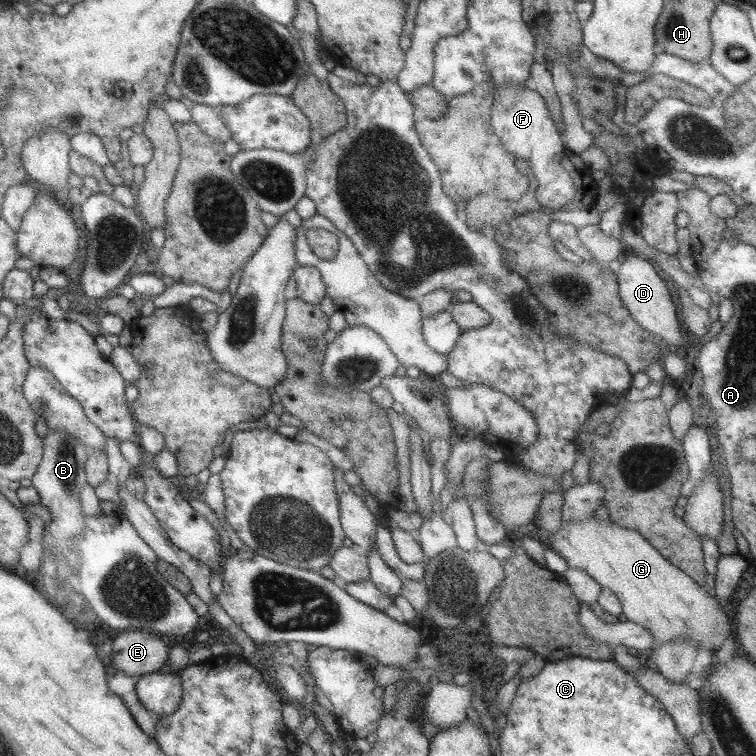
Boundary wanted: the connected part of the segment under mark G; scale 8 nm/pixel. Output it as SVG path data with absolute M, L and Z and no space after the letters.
M589 516L584 522L577 524L561 524L554 534L549 534L547 544L550 550L561 557L567 567L574 567L585 574L589 574L599 586L607 588L615 593L621 603L622 612L627 621L632 624L643 626L652 635L651 650L657 645L667 643L673 638L689 638L695 641L695 645L703 645L709 652L716 652L721 642L729 637L728 633L733 628L725 614L725 610L717 600L702 590L692 578L681 570L672 566L661 554L652 547L641 534L635 530L616 526L610 520L595 520L595 516Z

